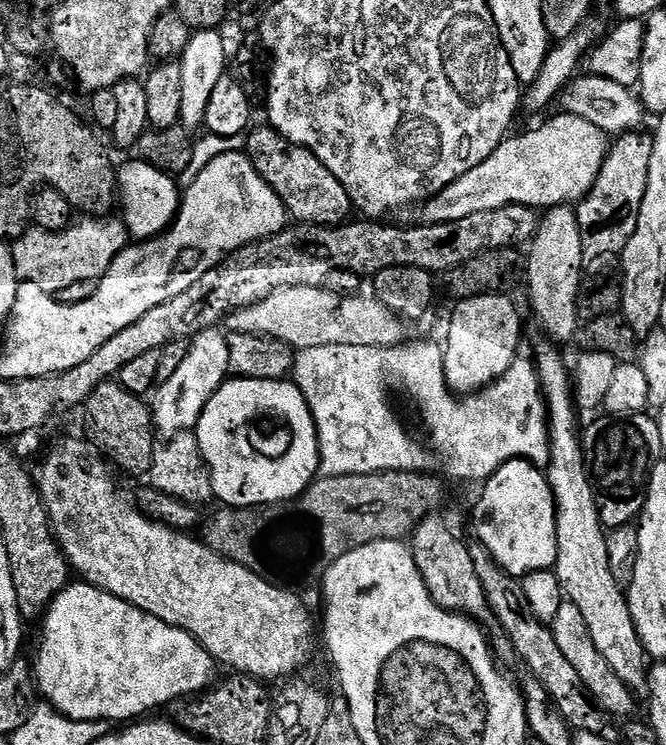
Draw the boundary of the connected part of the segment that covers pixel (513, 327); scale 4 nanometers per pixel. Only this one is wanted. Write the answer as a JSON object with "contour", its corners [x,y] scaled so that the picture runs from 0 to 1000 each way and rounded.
{"contour":[[[713,397],[692,403],[673,435],[673,462],[667,468],[667,501],[673,519],[685,529],[713,529],[746,510],[778,481],[781,424],[767,401]]]}

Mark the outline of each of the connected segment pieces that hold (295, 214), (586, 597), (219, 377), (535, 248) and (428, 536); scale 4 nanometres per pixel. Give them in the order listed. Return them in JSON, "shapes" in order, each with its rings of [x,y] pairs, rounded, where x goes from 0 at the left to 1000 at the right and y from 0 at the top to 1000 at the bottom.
{"shapes":[[[[407,169],[380,170],[371,179],[369,203],[384,220],[398,244],[417,260],[434,291],[450,301],[489,301],[503,303],[518,299],[530,289],[529,267],[520,260],[514,244],[483,223],[479,212],[452,193],[435,191]]],[[[821,460],[806,464],[802,487],[811,509],[811,522],[817,526],[817,544],[823,548],[826,615],[820,624],[820,638],[835,675],[838,733],[832,766],[851,809],[874,819],[874,830],[886,844],[886,856],[892,856],[898,878],[910,883],[913,898],[934,910],[934,915],[950,932],[967,932],[973,926],[976,882],[967,874],[964,856],[958,856],[938,791],[922,781],[922,770],[916,766],[916,749],[910,744],[910,710],[901,699],[892,658],[877,624],[874,574],[872,570],[865,570],[868,544],[856,489],[854,485],[853,489],[847,485],[847,478],[835,468],[839,466],[833,460]]],[[[311,440],[287,458],[279,486],[261,497],[260,505],[233,522],[234,538],[227,538],[228,566],[242,587],[257,588],[270,580],[287,580],[300,565],[309,540],[324,528],[336,511],[344,509],[342,451],[324,440]]],[[[836,277],[821,281],[815,286],[811,305],[806,306],[803,317],[796,323],[793,336],[793,344],[790,338],[790,387],[793,381],[793,397],[799,401],[799,413],[817,428],[817,440],[830,451],[824,451],[830,458],[857,458],[874,434],[871,428],[871,388],[874,385],[871,364],[880,358],[874,336],[874,314],[868,309],[863,278]]],[[[650,690],[637,694],[631,705],[619,713],[616,734],[625,764],[634,770],[634,781],[640,781],[640,792],[655,812],[670,817],[671,821],[689,821],[694,827],[733,840],[733,836],[740,836],[740,821],[712,765],[704,732],[698,728],[695,730],[685,721],[683,711],[662,693]]]]}

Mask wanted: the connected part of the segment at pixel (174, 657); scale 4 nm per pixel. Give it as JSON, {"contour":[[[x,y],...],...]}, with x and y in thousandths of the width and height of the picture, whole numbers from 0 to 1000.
{"contour":[[[114,781],[104,783],[102,788],[89,795],[77,811],[74,811],[71,821],[68,821],[63,828],[66,850],[60,854],[60,871],[54,875],[54,886],[51,885],[51,906],[59,933],[65,936],[83,954],[89,956],[99,965],[108,966],[146,966],[161,969],[192,966],[186,969],[198,969],[206,964],[221,962],[224,958],[228,958],[221,958],[221,956],[228,956],[233,950],[243,949],[245,945],[248,949],[257,946],[258,941],[270,940],[276,934],[296,933],[308,928],[308,925],[320,917],[318,906],[327,901],[327,893],[324,887],[320,886],[318,879],[315,879],[284,848],[276,848],[272,843],[255,840],[249,835],[243,835],[237,830],[231,830],[225,824],[207,819],[195,808],[189,808],[171,797],[158,795],[155,789],[144,789],[140,784],[131,781],[119,783],[120,784],[114,784]]]}

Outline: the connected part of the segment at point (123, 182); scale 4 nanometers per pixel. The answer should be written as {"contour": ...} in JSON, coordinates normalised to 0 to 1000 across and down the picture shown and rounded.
{"contour":[[[201,212],[174,226],[174,250],[177,279],[186,283],[186,303],[200,323],[215,325],[252,310],[267,287],[273,267],[272,248],[257,235],[212,212]]]}

